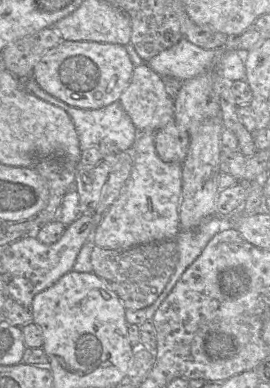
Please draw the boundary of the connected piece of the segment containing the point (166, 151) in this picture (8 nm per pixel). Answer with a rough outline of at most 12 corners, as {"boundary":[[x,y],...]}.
{"boundary":[[175,119],[156,130],[157,154],[182,164],[190,136]]}

